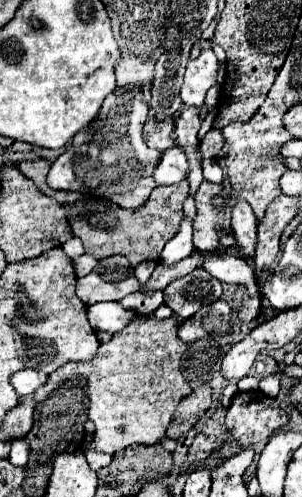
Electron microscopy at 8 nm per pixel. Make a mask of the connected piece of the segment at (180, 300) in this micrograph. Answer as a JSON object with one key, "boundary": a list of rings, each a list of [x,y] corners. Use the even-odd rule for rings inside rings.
{"boundary":[[[195,269],[189,275],[175,279],[163,289],[165,303],[181,319],[193,317],[201,307],[211,305],[221,297],[221,283],[203,269]]]}

